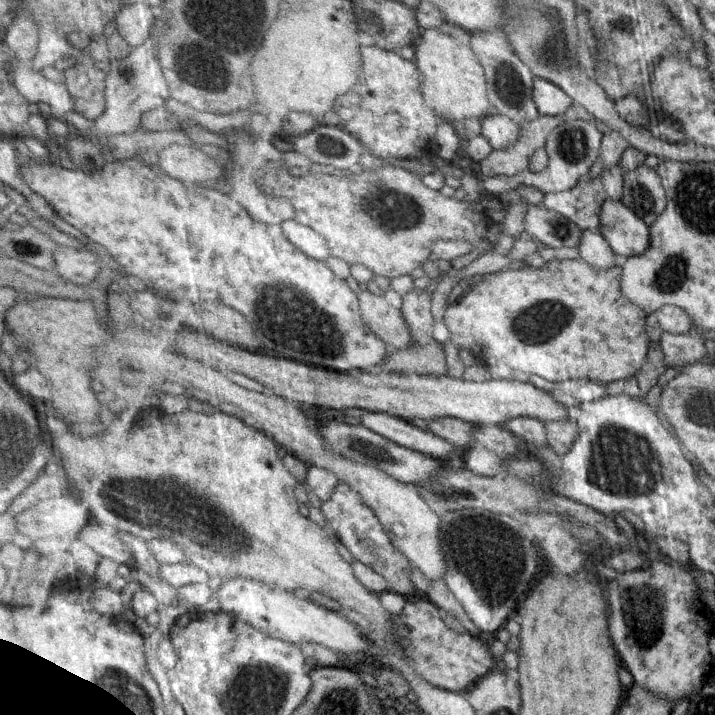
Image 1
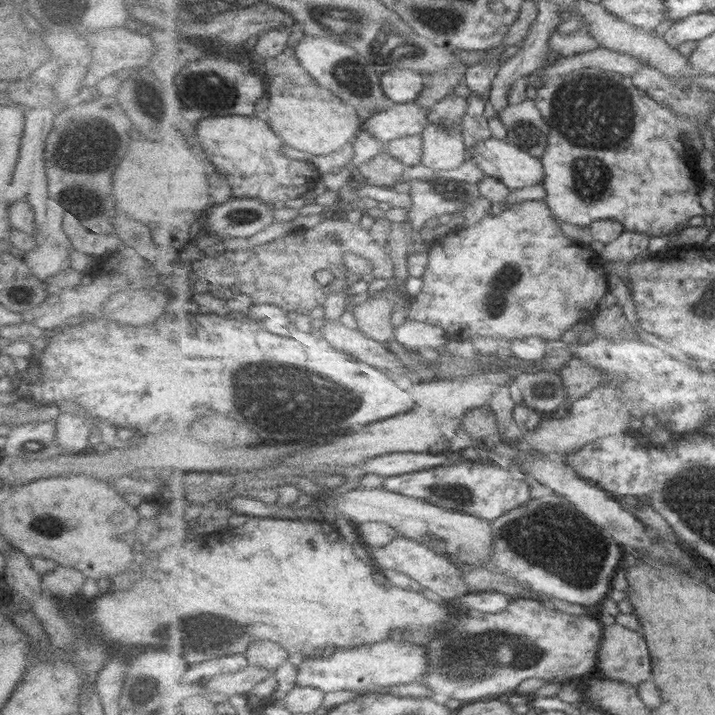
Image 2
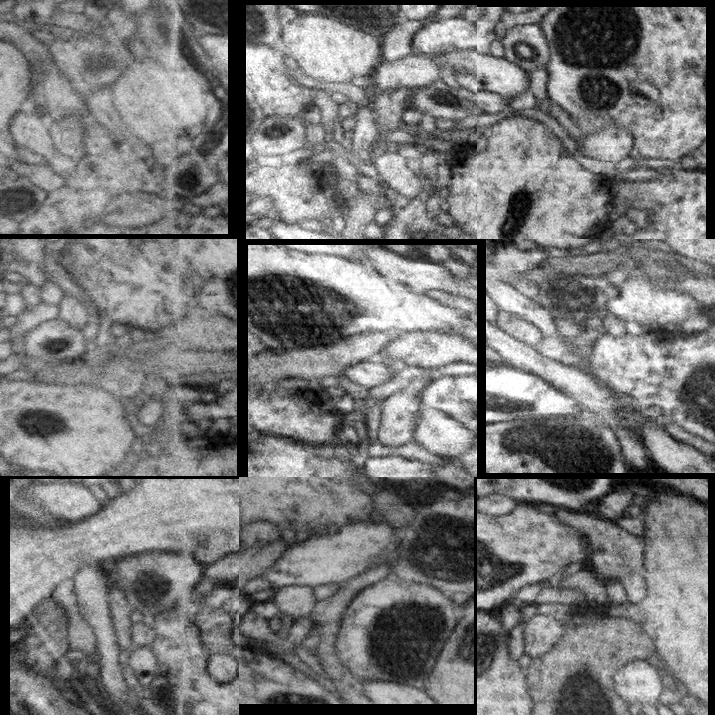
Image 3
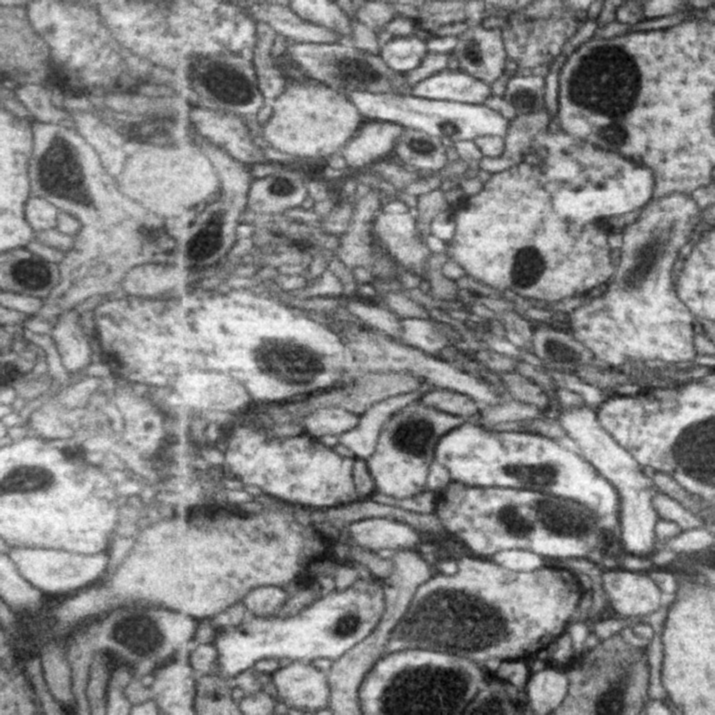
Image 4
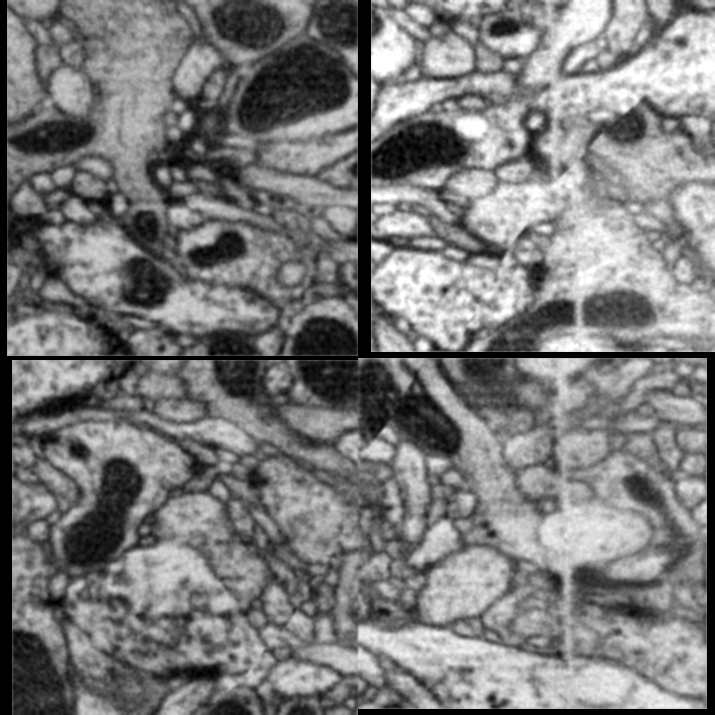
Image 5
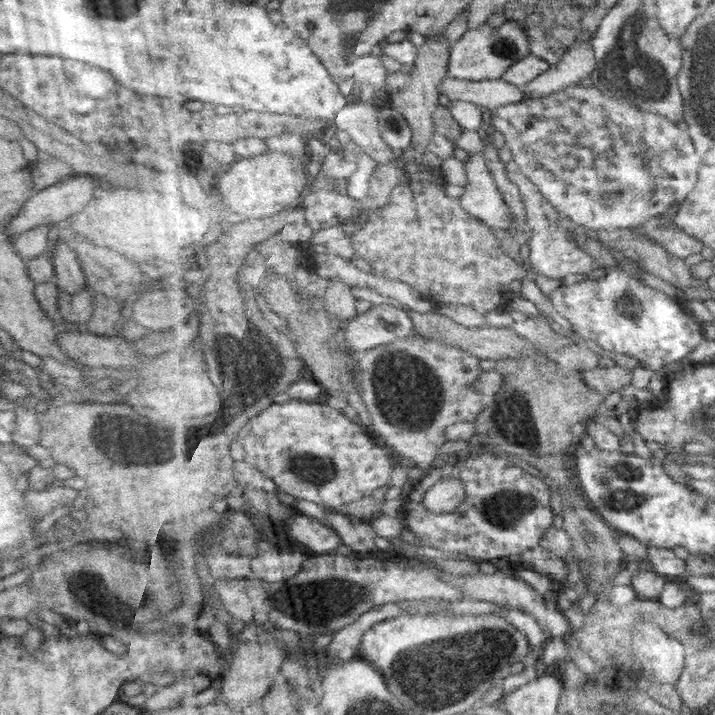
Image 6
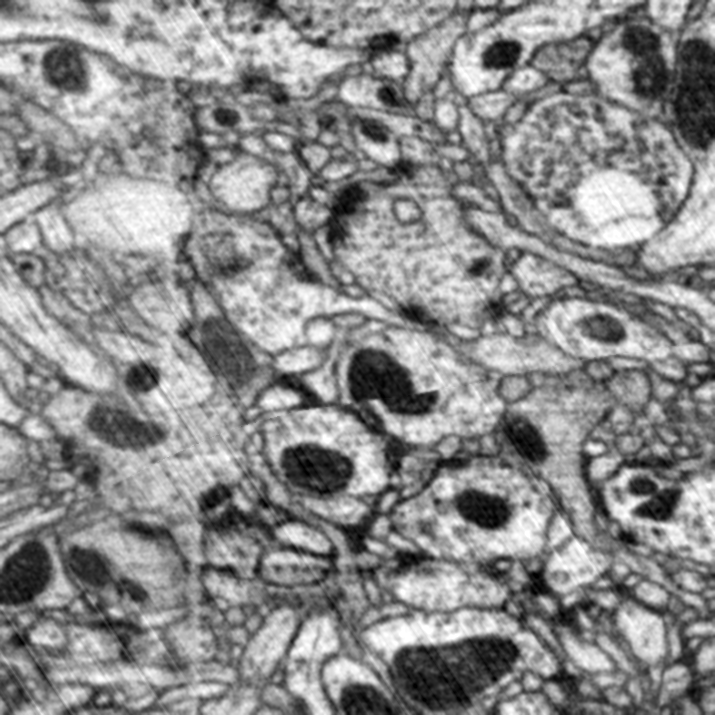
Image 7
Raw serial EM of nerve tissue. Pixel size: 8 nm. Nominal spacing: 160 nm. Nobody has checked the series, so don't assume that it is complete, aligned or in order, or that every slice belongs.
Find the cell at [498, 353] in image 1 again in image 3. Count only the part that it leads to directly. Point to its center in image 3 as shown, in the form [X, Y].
[515, 187]

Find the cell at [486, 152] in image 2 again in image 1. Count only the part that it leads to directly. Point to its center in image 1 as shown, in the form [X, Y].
[624, 230]

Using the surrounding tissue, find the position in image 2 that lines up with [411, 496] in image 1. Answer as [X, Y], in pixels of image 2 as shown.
[466, 514]

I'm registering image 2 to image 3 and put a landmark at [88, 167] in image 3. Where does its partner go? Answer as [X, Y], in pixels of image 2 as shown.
[99, 267]

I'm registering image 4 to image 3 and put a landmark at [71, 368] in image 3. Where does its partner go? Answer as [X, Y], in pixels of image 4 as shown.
[77, 435]

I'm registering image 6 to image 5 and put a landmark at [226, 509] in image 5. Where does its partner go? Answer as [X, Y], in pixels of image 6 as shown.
[525, 259]

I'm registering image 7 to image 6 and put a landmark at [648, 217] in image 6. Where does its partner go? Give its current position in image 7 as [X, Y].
[634, 232]

